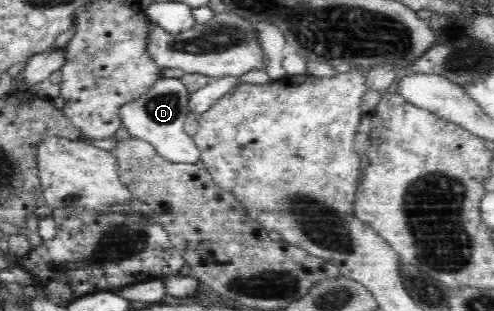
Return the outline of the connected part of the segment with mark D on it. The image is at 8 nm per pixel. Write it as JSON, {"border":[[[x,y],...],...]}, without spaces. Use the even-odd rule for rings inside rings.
{"border":[[[161,77],[141,98],[121,106],[123,128],[127,128],[129,136],[152,144],[157,154],[165,160],[195,164],[200,159],[200,149],[194,143],[193,137],[184,131],[190,95],[180,78]]]}

